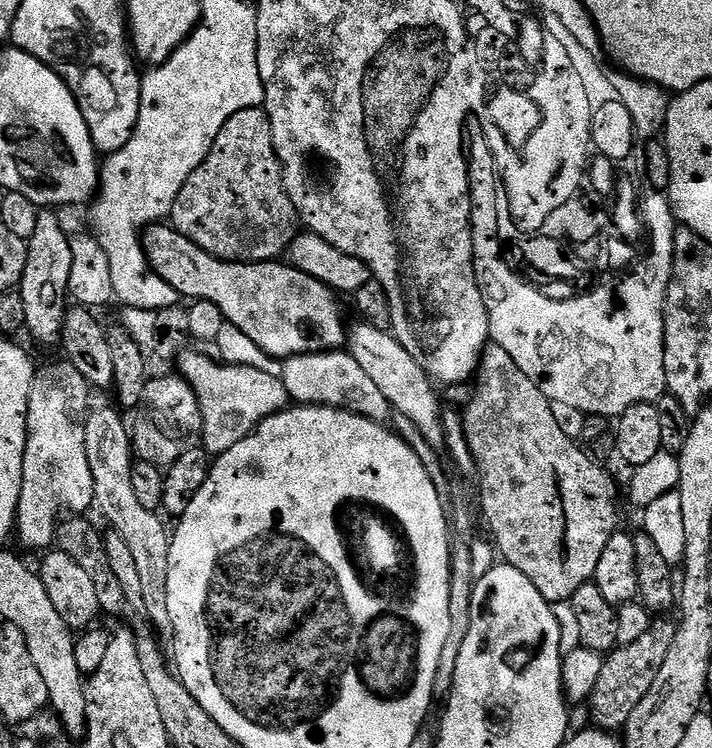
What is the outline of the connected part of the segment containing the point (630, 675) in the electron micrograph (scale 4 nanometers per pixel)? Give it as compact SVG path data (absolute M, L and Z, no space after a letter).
M664 618L651 621L647 631L634 642L623 643L604 659L602 674L588 699L589 717L601 731L617 731L634 712L634 707L649 693L658 670L666 660L667 651L674 640L676 624Z

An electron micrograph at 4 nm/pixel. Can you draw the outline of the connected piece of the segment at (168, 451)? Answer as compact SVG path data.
M173 374L173 376L151 377L147 386L143 388L142 402L137 410L137 418L132 422L130 432L135 457L142 461L148 461L159 468L167 468L174 462L190 452L191 449L201 445L203 437L203 424L201 422L201 407L198 406L197 395L193 388L185 382L183 376Z

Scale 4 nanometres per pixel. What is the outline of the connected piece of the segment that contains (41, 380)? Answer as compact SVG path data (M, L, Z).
M60 358L57 364L37 367L36 377L30 386L28 403L28 437L22 458L22 490L18 498L15 531L20 540L32 548L47 549L53 543L58 521L65 514L84 514L93 507L94 474L90 474L90 458L86 458L86 418L90 411L88 404L90 386L82 374L67 359Z

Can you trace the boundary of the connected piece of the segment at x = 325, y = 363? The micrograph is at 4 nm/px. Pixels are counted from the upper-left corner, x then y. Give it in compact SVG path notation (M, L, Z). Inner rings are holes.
M305 350L293 354L283 361L280 379L284 381L289 401L297 405L325 404L327 408L348 408L359 416L381 422L391 421L394 409L386 402L386 394L378 390L378 385L354 362L346 350Z

